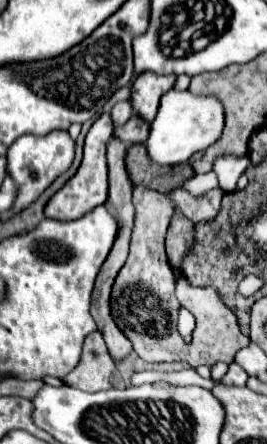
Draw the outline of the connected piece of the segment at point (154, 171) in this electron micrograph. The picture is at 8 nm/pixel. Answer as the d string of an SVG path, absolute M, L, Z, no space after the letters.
M135 144L127 150L127 170L131 172L133 184L145 184L157 192L169 194L179 188L185 180L193 178L195 172L189 164L179 166L157 166L147 156L145 144Z

